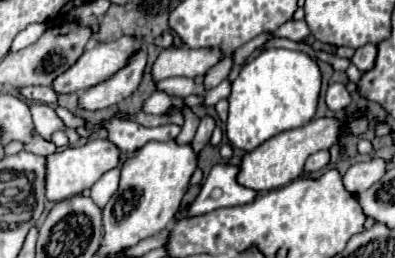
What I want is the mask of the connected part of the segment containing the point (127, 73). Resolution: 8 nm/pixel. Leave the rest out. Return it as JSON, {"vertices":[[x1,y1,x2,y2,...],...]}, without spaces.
{"vertices":[[142,48,112,78,80,92,78,106,82,110,100,110,100,108,108,108,112,104,118,104,120,100,128,98,138,88,144,68,146,68,146,50]]}

